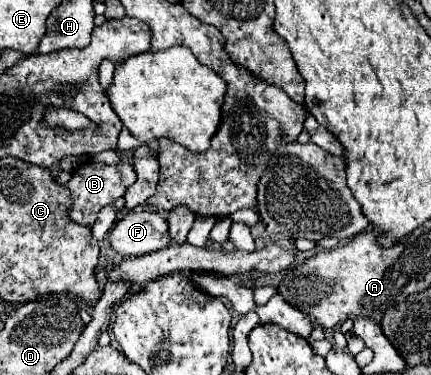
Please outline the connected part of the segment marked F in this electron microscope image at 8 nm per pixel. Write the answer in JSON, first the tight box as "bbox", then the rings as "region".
{"bbox":[107,211,171,257],"region":[[[127,211],[107,233],[109,245],[123,257],[139,257],[171,245],[167,221],[159,213]]]}

